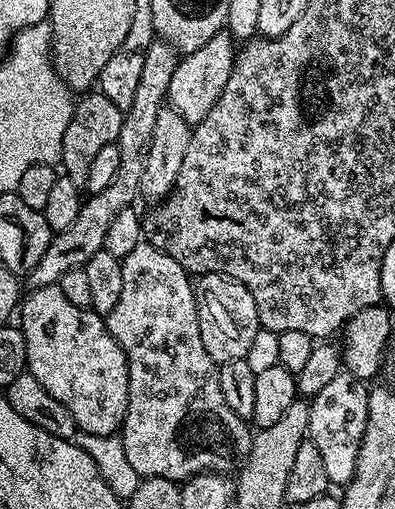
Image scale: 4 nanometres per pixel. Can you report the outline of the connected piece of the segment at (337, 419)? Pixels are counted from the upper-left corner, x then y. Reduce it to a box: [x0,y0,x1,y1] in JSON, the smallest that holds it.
[307,370,369,485]

